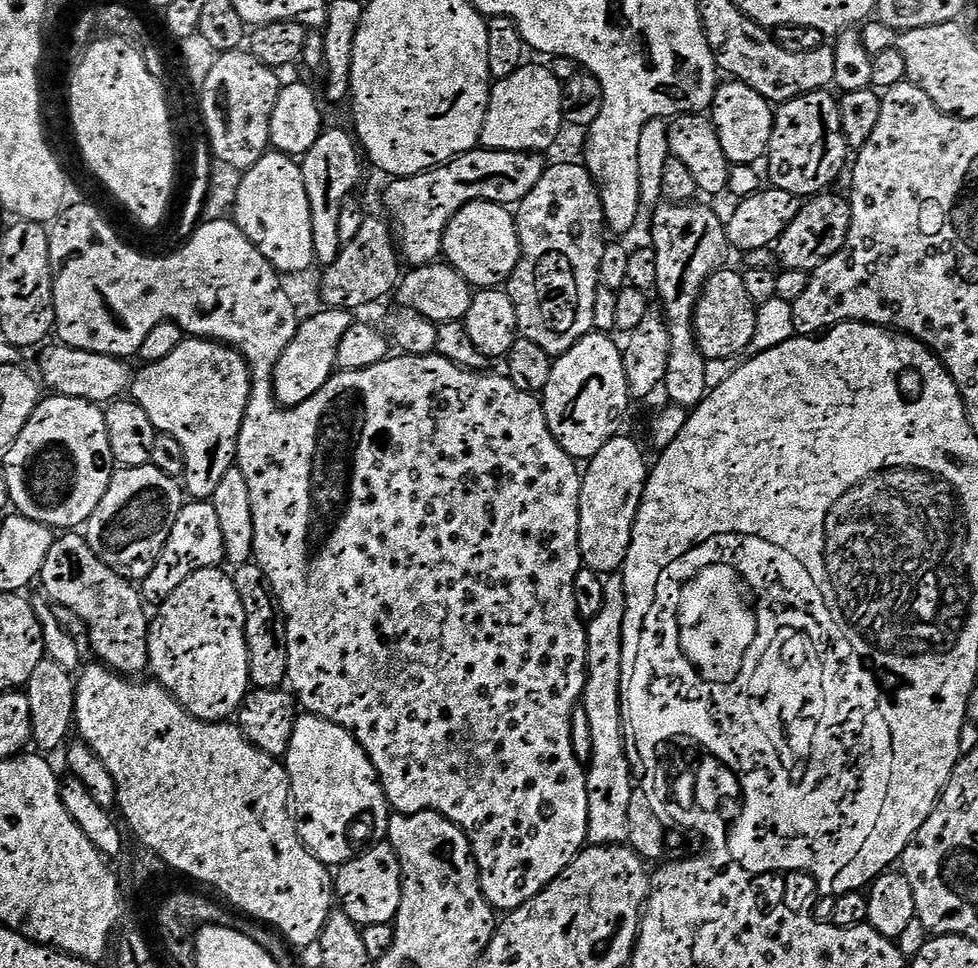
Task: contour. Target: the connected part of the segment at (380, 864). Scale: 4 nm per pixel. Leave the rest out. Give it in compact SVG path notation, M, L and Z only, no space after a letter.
M376 842L365 848L368 849L365 852L363 849L353 860L335 865L332 877L335 903L339 911L346 913L355 924L363 927L391 925L402 902L400 863L395 850L387 842Z

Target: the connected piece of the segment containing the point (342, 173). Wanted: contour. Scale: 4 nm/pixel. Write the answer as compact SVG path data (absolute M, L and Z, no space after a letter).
M328 128L321 132L313 148L302 157L306 194L310 198L310 218L314 230L315 263L320 266L332 264L338 258L342 247L338 236L338 218L341 217L343 203L356 192L356 183L360 180L362 156L358 151L357 141L349 133L348 136L340 128Z

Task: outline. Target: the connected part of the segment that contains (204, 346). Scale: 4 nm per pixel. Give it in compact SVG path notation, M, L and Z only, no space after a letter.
M185 338L171 354L166 354L153 364L144 364L133 375L130 389L131 399L135 400L146 414L150 414L150 422L157 432L165 432L178 438L178 446L184 451L183 487L193 501L211 501L218 482L222 482L222 474L229 472L236 463L236 447L238 434L246 414L248 399L252 393L252 374L247 362L233 348L223 343L203 338Z

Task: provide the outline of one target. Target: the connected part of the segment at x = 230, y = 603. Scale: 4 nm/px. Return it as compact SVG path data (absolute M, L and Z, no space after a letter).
M223 567L199 568L197 572L191 572L184 579L182 584L178 586L167 598L161 600L155 609L154 615L151 617L148 625L148 668L153 672L155 683L162 685L169 694L174 697L181 706L196 716L200 721L208 723L221 723L235 717L239 706L244 701L245 696L250 691L250 681L248 678L248 647L246 646L246 634L244 633L244 623L246 622L246 614L242 606L242 598L238 598L238 590L236 589L236 581L231 575L224 573Z

